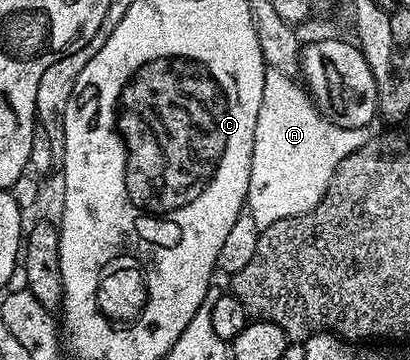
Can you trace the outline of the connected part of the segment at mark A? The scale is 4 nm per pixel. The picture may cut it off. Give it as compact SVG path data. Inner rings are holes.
M275 67L265 68L262 107L258 107L258 123L254 127L254 151L246 212L261 230L270 227L270 223L278 223L278 219L301 217L303 213L309 213L326 195L328 184L342 159L346 159L346 155L354 155L358 147L370 143L370 139L377 137L380 132L381 126L376 123L362 127L338 127L321 115L309 97L307 88L296 77L286 75L286 71L278 71Z

